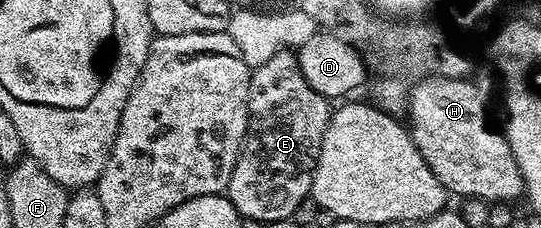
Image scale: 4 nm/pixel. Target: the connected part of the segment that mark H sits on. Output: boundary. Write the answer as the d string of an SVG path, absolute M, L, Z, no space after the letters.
M447 76L421 80L408 96L406 122L422 160L438 176L449 195L461 194L464 198L481 198L484 204L512 204L516 197L524 194L524 181L508 141L503 133L488 123L484 111L484 98L479 90L467 79L450 79Z

